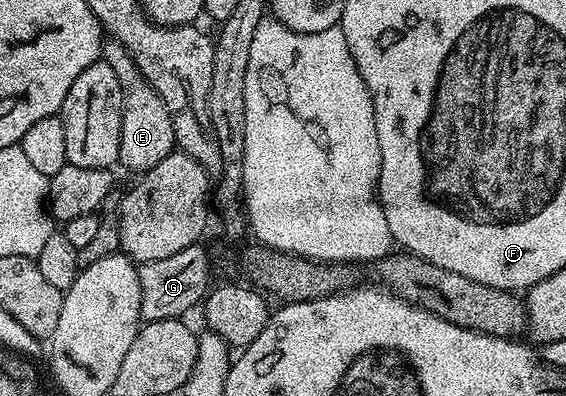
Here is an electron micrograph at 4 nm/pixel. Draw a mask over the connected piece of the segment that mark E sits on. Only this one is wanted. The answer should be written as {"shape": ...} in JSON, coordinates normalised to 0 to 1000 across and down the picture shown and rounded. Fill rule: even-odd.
{"shape":[[[187,98],[187,106],[178,106],[177,114],[177,144],[178,152],[184,152],[191,159],[191,169],[198,169],[198,179],[205,179],[205,199],[212,210],[212,220],[216,222],[216,298],[212,301],[212,391],[208,394],[208,404],[212,409],[214,424],[223,427],[244,427],[242,432],[256,432],[260,427],[267,427],[276,412],[283,412],[283,402],[290,402],[295,396],[299,386],[309,384],[311,369],[307,364],[307,333],[304,331],[304,301],[300,298],[300,283],[297,280],[297,270],[290,270],[290,250],[283,250],[283,240],[276,240],[276,230],[270,220],[254,197],[251,194],[251,184],[240,169],[240,159],[231,149],[226,139],[226,129],[216,116],[210,104],[200,98]]]}

